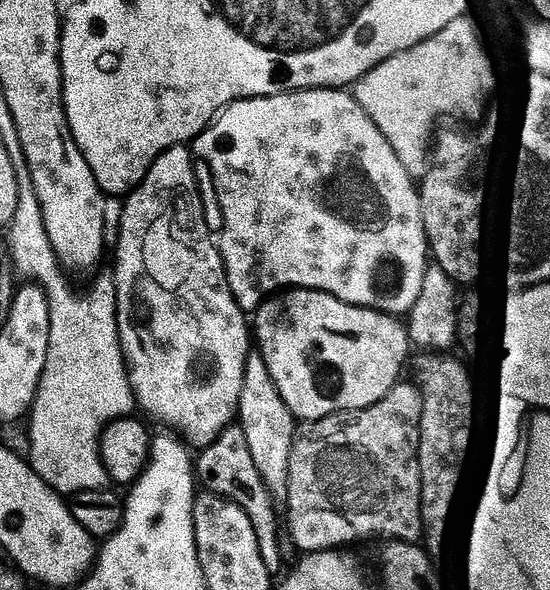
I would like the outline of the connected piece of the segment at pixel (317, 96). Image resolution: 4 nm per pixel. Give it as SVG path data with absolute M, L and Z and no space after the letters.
M347 90L282 91L279 95L252 99L252 107L244 107L244 99L239 99L220 110L219 115L196 136L194 155L199 162L201 159L208 166L208 175L212 178L212 191L216 194L217 205L220 206L218 246L224 262L224 276L228 279L228 287L241 311L255 312L266 297L281 289L321 291L343 303L355 307L369 307L375 311L387 312L391 308L399 289L402 264L400 254L404 251L406 229L401 204L398 202L398 188L396 189L396 183L392 180L396 175L398 156L386 141L386 137L373 125L372 119L357 105L355 98Z

